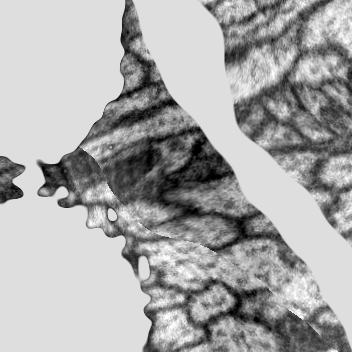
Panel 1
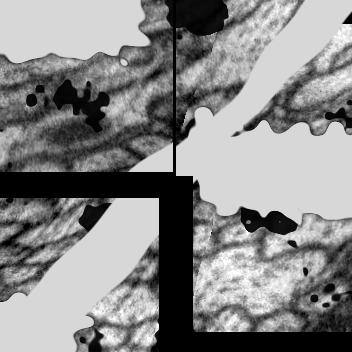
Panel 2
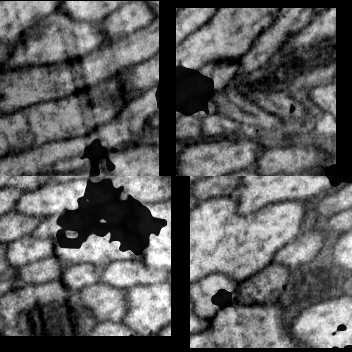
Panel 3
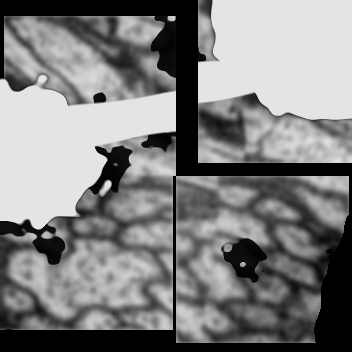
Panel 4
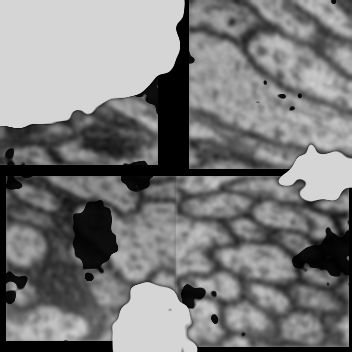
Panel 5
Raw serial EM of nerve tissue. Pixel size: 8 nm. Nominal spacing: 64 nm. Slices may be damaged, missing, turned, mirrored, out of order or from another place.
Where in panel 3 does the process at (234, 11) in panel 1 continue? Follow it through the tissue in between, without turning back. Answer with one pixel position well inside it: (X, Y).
(126, 19)

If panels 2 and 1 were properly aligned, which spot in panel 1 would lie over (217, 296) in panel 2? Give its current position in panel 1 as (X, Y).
(190, 275)

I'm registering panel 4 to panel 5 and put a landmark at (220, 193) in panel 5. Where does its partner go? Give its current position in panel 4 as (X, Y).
(166, 223)

